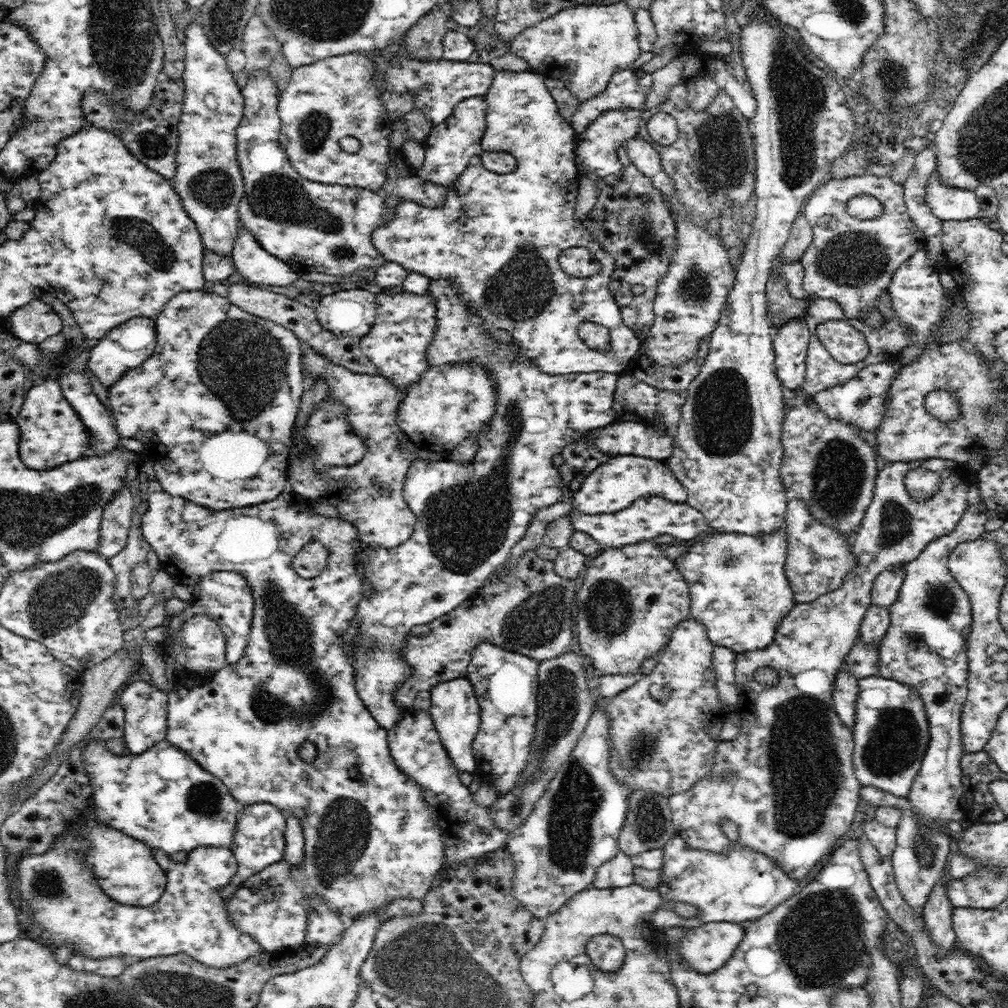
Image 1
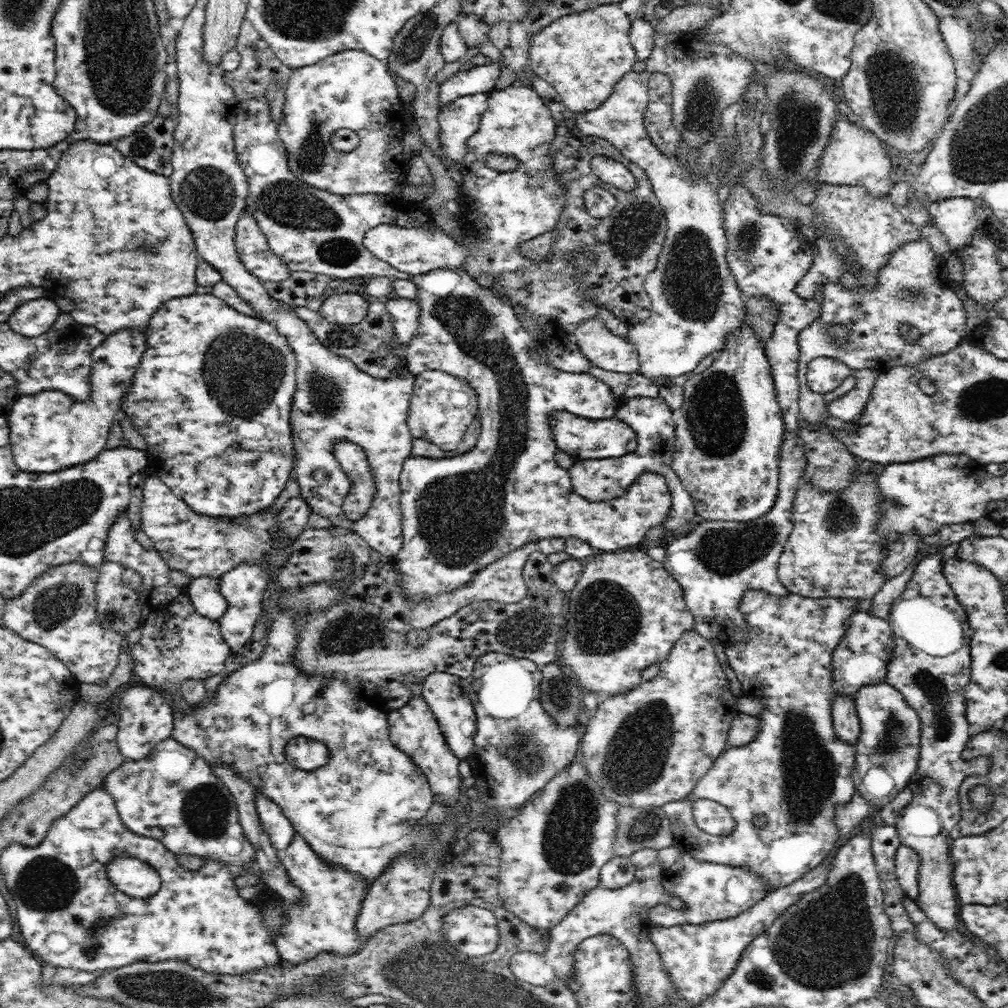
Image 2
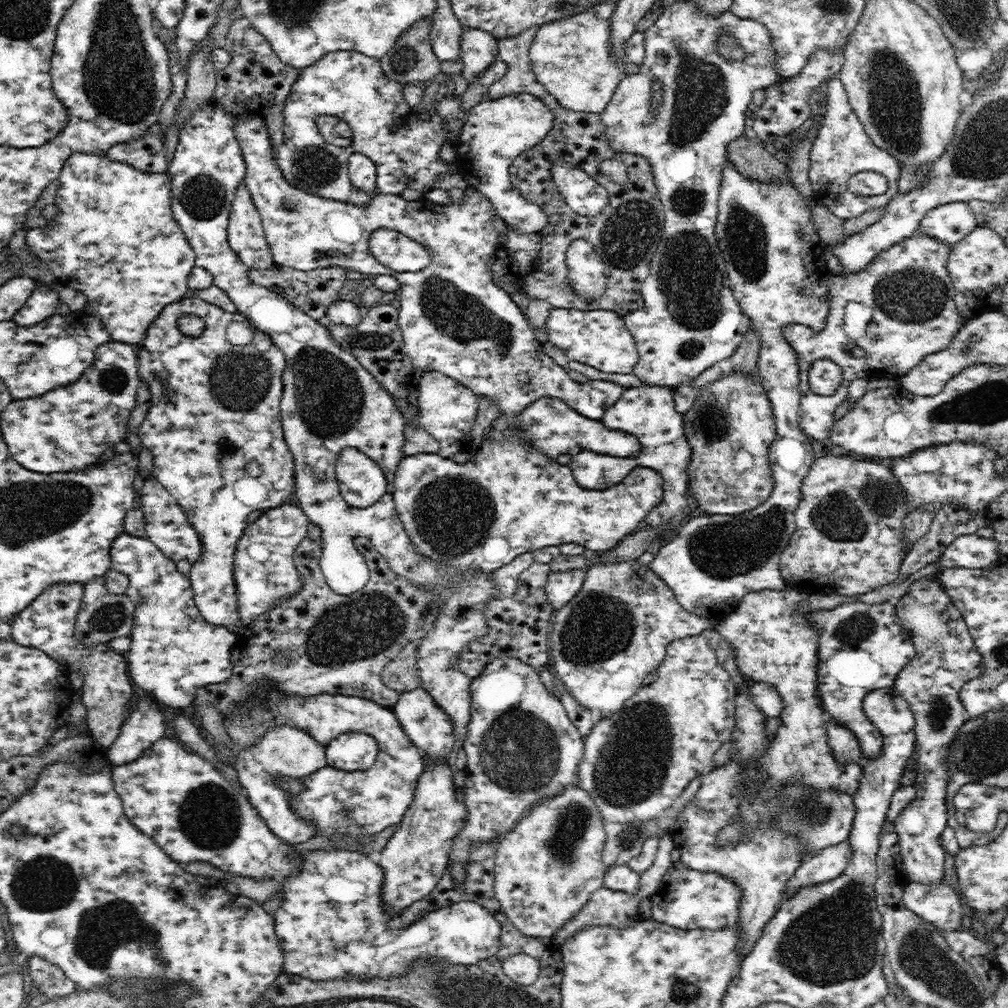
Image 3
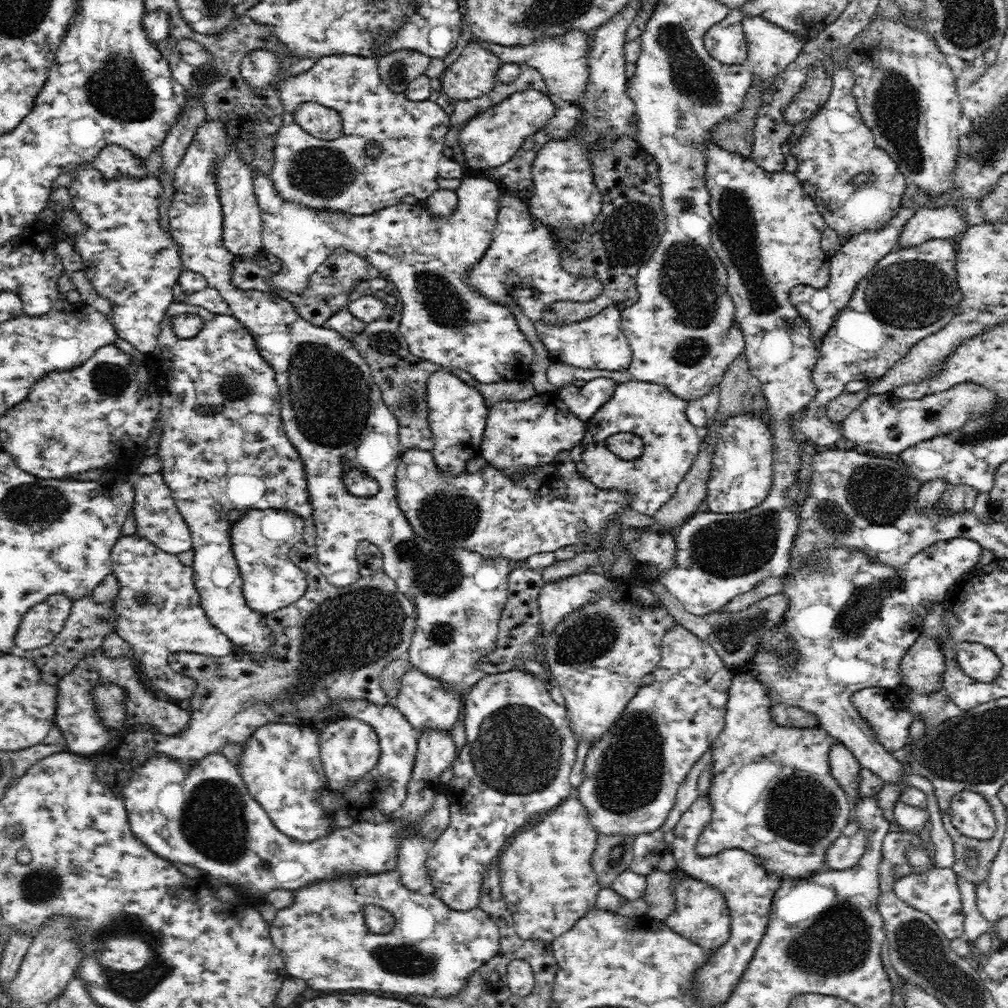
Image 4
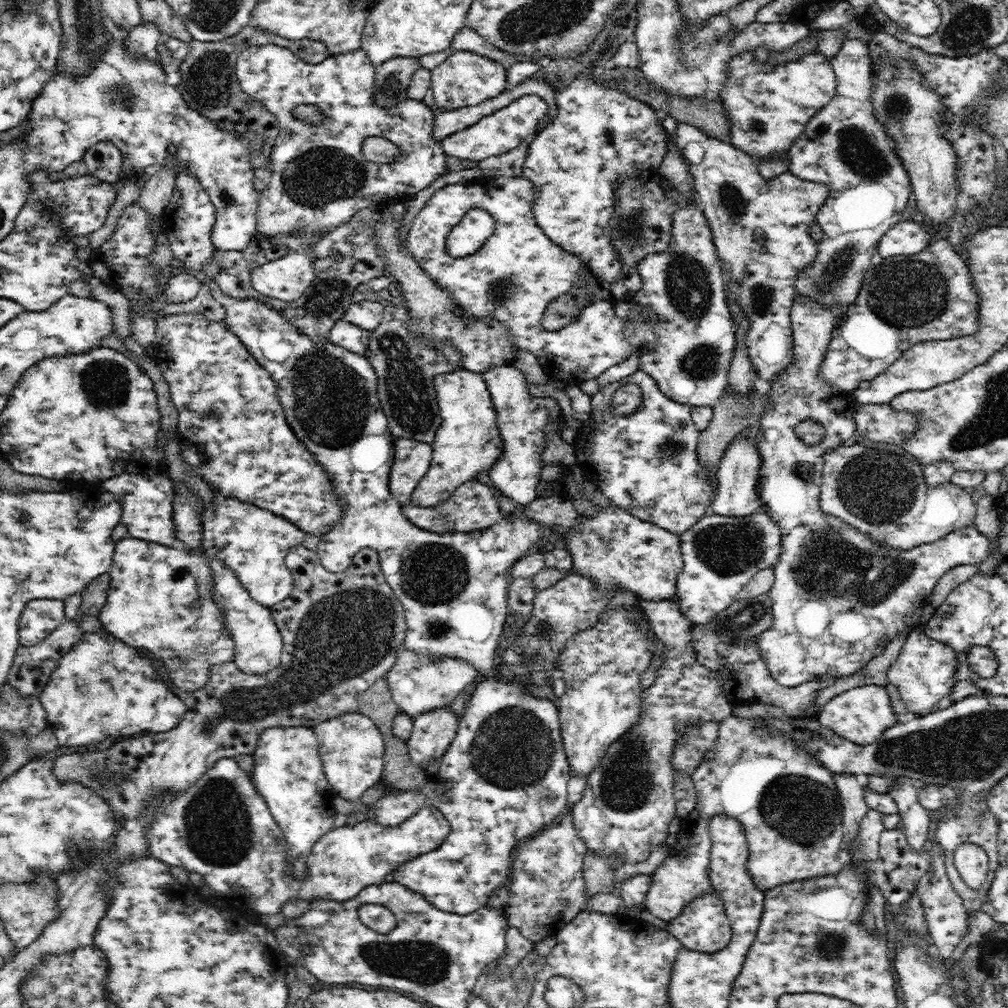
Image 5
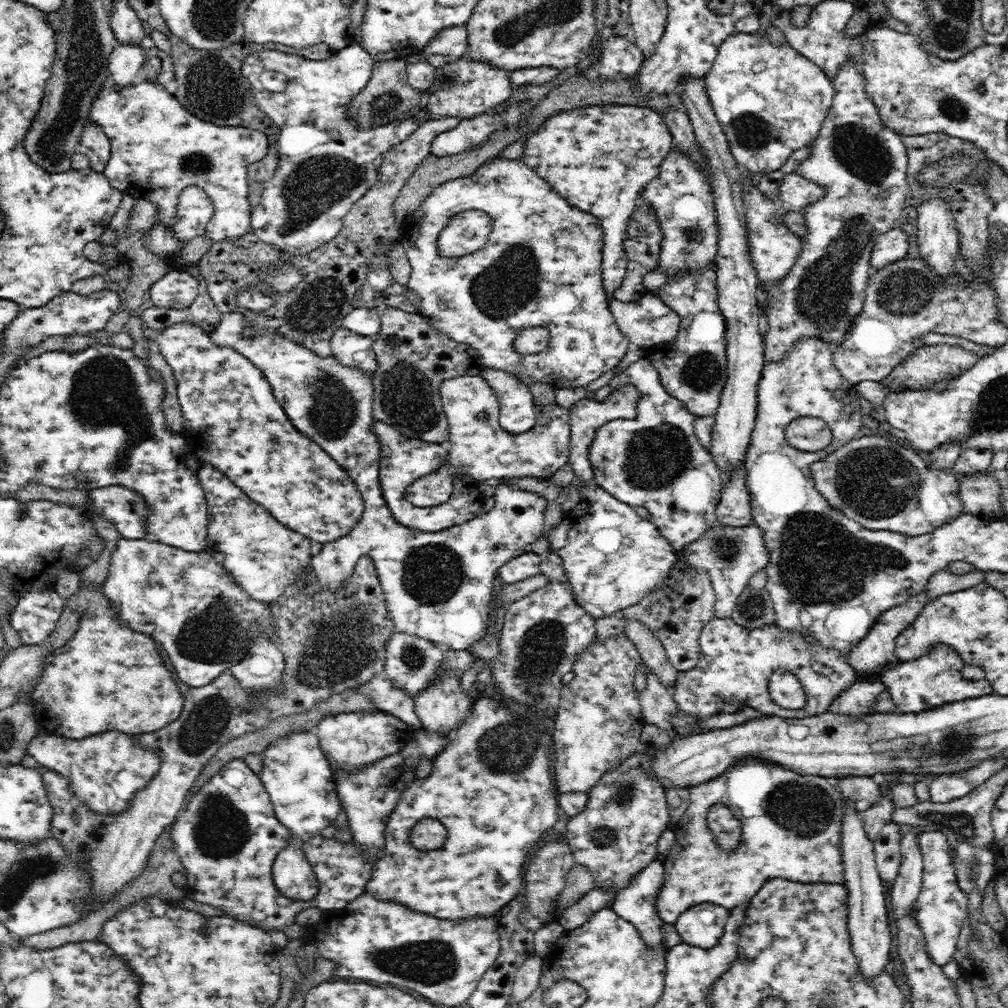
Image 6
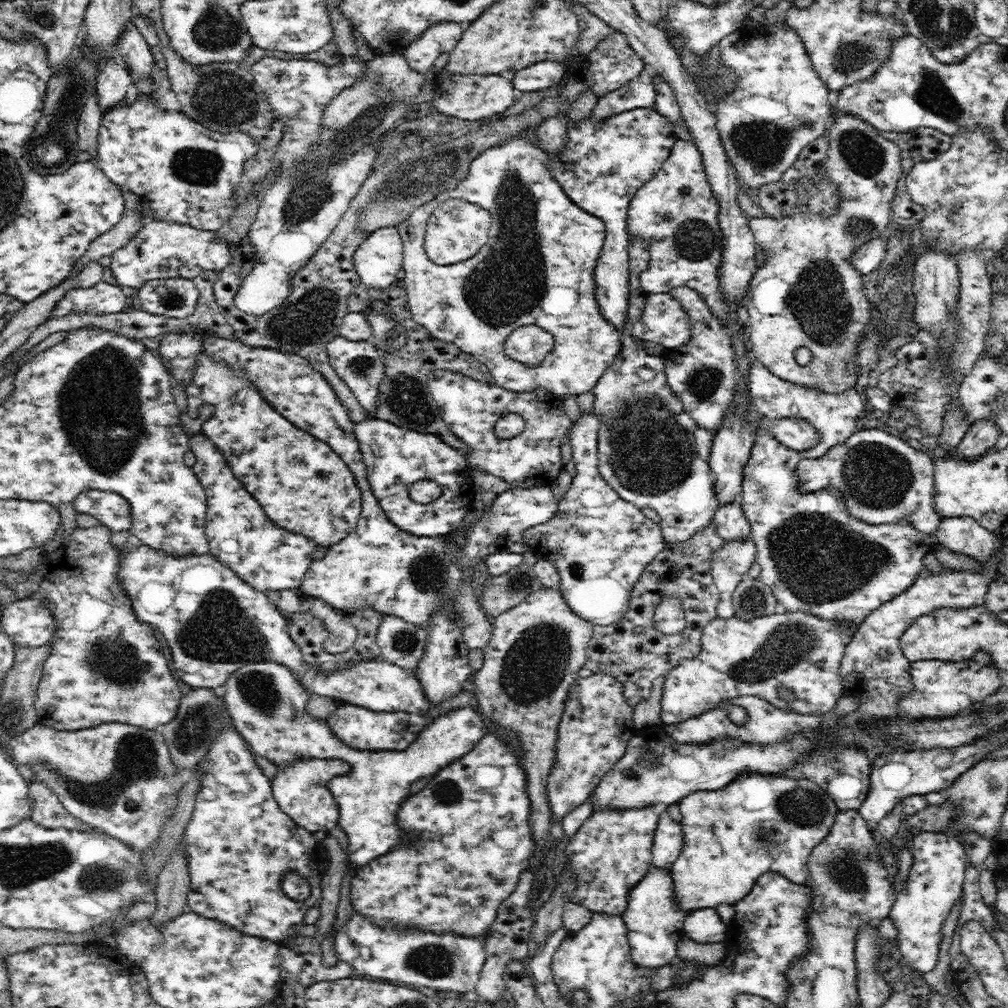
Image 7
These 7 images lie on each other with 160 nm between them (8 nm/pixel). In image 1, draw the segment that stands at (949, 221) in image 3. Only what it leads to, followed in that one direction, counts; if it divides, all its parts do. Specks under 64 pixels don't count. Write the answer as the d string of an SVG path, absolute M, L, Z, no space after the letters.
M940 173L932 174L926 187L926 203L940 221L978 218L981 207L975 191L946 185Z

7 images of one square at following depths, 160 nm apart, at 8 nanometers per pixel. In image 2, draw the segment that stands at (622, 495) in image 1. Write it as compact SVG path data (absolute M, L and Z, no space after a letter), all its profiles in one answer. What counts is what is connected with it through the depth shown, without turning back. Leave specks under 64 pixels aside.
M640 397L630 398L626 404L622 404L616 410L614 417L628 424L636 431L638 442L636 450L624 456L612 458L596 459L577 459L570 466L569 474L571 483L576 494L590 502L600 500L610 500L610 498L620 497L626 491L626 488L636 481L642 474L657 473L666 479L670 494L672 508L668 518L662 522L663 528L667 530L676 530L688 522L694 524L696 516L693 500L687 488L682 484L680 478L674 473L671 467L673 452L675 451L675 428L672 418L673 410L670 405L661 397Z

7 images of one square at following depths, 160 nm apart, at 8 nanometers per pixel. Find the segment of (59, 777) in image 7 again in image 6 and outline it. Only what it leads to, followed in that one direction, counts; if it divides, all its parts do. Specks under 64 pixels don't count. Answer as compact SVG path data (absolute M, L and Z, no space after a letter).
M106 730L106 732L102 732L102 736L94 734L94 736L87 736L87 738L78 740L46 732L45 735L38 735L31 741L28 754L36 759L41 768L46 767L66 777L68 779L68 789L84 805L88 805L89 810L97 814L116 816L116 814L128 810L128 805L132 802L136 792L144 788L144 785L152 780L153 776L156 776L161 765L158 755L154 755L148 749L142 749L140 742L134 736L138 735L130 735L117 730L112 730L112 732Z

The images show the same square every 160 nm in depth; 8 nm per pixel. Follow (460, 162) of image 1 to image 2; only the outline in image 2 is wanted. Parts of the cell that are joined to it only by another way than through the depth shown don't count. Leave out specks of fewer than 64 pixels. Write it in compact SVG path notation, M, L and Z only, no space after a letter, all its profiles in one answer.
M479 92L476 94L460 96L456 100L452 100L446 106L439 106L438 120L440 125L440 144L442 144L442 152L447 160L460 165L464 160L467 152L467 140L478 130L482 114L488 108L488 94Z

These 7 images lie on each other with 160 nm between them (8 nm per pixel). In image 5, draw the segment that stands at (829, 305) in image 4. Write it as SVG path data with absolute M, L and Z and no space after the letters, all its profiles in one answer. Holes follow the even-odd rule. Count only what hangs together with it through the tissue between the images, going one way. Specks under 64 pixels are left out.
M796 294L796 297L793 299L790 314L793 327L794 360L792 360L790 366L788 366L784 372L780 372L780 374L774 378L774 382L771 383L771 389L768 392L768 401L770 401L770 404L766 406L766 412L764 412L762 418L760 418L759 431L756 436L758 453L760 453L760 457L762 457L762 468L760 479L758 479L758 486L756 486L756 493L758 493L758 497L762 499L762 502L760 502L761 508L766 509L768 516L772 517L772 521L776 521L776 524L780 525L780 529L782 529L782 540L780 540L780 543L782 543L782 552L780 552L776 566L772 568L775 580L770 592L768 592L769 599L772 601L773 623L768 630L761 632L755 641L759 648L759 653L762 655L768 668L769 679L773 680L775 686L780 688L798 687L799 685L805 684L805 682L822 679L823 677L830 677L830 679L834 681L843 677L856 675L856 672L860 672L866 664L871 662L876 654L880 653L876 650L878 644L880 644L880 638L888 645L892 642L892 638L896 638L900 632L908 630L910 626L914 626L914 624L920 620L923 606L930 603L930 594L932 594L934 586L936 586L938 580L940 580L948 570L955 566L960 566L960 564L979 565L981 562L984 562L986 558L990 558L991 554L989 554L989 552L992 552L990 539L982 535L972 524L966 526L966 528L962 528L962 530L954 530L954 532L950 532L950 534L942 536L942 538L934 540L934 542L920 544L919 546L910 548L910 550L898 550L883 542L874 542L873 539L870 538L870 535L865 534L865 532L860 532L857 528L842 522L837 516L824 514L821 511L819 496L823 478L822 464L824 464L824 462L822 462L822 456L836 450L836 448L848 439L854 441L857 437L853 410L856 409L859 404L855 402L853 393L846 390L837 390L837 388L830 386L826 381L819 379L821 360L827 352L830 340L832 340L832 332L835 332L835 328L837 327L836 318L843 315L845 310L844 305L832 305L831 307L822 307L821 305L818 306L818 308L806 308L806 302L800 298L800 295ZM802 420L813 420L814 422L823 424L824 438L818 444L808 445L808 443L804 443L798 439L798 435L794 433L794 428L796 428L796 424L802 422Z

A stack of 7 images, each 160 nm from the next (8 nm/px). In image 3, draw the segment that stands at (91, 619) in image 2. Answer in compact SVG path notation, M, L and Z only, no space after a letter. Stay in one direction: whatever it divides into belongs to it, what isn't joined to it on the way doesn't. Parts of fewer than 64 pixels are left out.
M56 583L48 585L22 611L11 620L11 638L18 645L39 648L69 670L79 672L84 677L81 698L86 707L86 728L93 740L102 747L110 747L123 727L124 711L132 698L132 686L128 680L128 665L122 654L110 649L108 641L86 647L74 637L76 616L82 604L84 585L82 583Z

